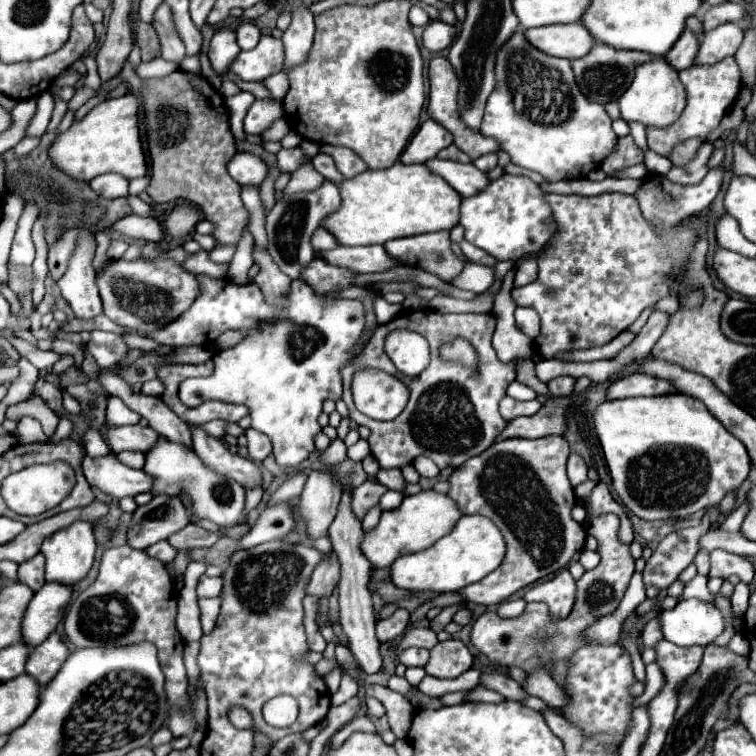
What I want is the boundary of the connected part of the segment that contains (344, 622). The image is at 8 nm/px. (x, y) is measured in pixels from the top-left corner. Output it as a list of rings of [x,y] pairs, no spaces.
[[[351,488],[343,490],[339,512],[329,526],[329,538],[333,542],[333,552],[339,556],[341,564],[341,580],[339,580],[339,610],[341,610],[341,628],[349,640],[349,648],[363,668],[365,674],[375,674],[381,670],[381,656],[379,656],[379,640],[375,638],[375,610],[371,602],[369,592],[369,580],[371,580],[371,564],[359,550],[359,542],[363,538],[361,520],[351,512]]]

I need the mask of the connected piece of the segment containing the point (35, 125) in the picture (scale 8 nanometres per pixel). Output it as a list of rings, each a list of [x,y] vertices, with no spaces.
[[[43,92],[39,94],[37,98],[37,112],[31,120],[31,126],[27,130],[27,136],[43,136],[45,134],[45,128],[51,120],[51,114],[53,114],[53,108],[55,108],[55,100],[49,92]]]

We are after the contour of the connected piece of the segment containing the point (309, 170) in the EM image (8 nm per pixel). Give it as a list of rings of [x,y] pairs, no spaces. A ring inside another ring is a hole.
[[[303,164],[297,172],[291,174],[291,180],[287,184],[287,188],[283,190],[283,194],[297,194],[297,192],[313,192],[323,184],[323,176],[319,176],[319,172],[315,172],[315,168],[309,164]]]

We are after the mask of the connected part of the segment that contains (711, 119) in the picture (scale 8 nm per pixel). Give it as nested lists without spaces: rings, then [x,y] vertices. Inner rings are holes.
[[[733,56],[725,58],[725,60],[717,62],[717,64],[691,66],[691,68],[681,72],[681,80],[685,80],[685,88],[687,88],[687,94],[691,94],[691,98],[689,98],[683,114],[679,116],[679,120],[675,120],[667,128],[647,128],[649,148],[655,150],[661,156],[667,156],[669,150],[677,142],[683,142],[687,138],[705,140],[705,136],[719,126],[721,118],[735,104],[735,100],[737,100],[737,96],[741,92],[741,74],[739,74],[739,66],[737,66]]]

